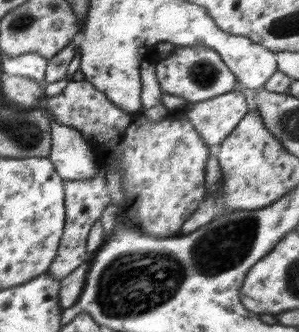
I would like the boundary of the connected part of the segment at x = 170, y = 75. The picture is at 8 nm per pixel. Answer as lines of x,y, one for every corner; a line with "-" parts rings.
205,45
176,47
167,59
155,65
159,86
163,93
178,96
188,102
198,103
233,91
237,77
228,69
214,50

